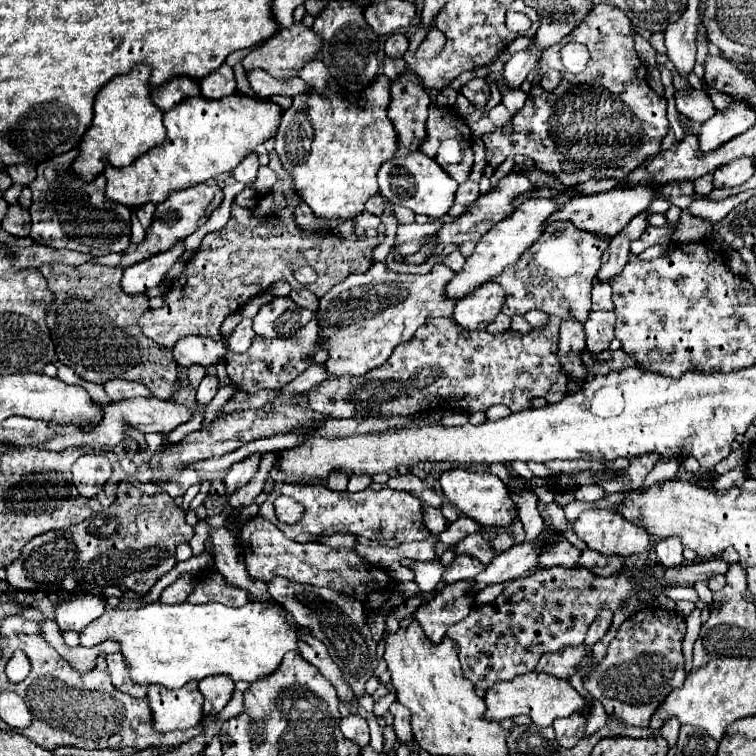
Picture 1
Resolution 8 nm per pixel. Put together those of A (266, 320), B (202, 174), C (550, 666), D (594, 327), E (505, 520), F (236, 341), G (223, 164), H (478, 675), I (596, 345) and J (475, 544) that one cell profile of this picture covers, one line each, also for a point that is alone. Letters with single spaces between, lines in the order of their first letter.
A
B G
C
D I
E
F
H
J

